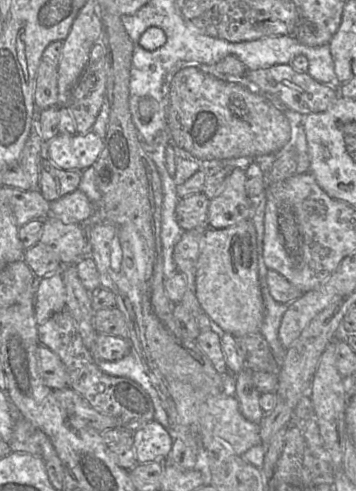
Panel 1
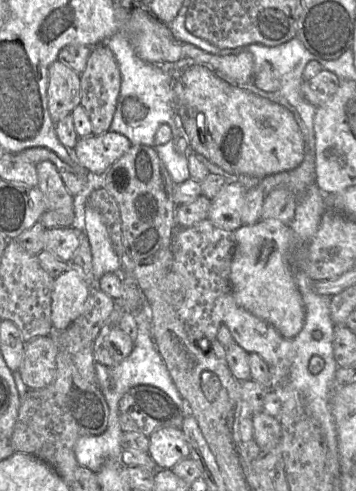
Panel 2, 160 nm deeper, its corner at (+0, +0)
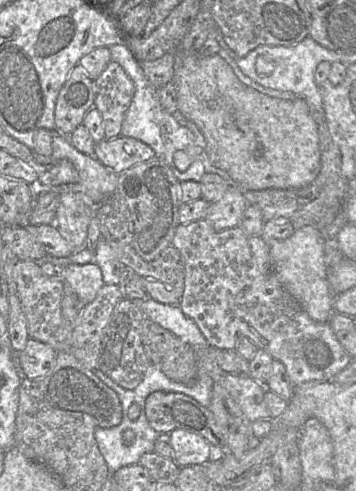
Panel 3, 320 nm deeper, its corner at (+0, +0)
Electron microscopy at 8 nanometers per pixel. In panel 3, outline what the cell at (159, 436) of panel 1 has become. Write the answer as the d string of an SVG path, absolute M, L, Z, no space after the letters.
M173 430L169 434L170 445L174 451L173 460L180 466L202 466L208 461L218 460L226 451L215 449L202 436L186 431Z

